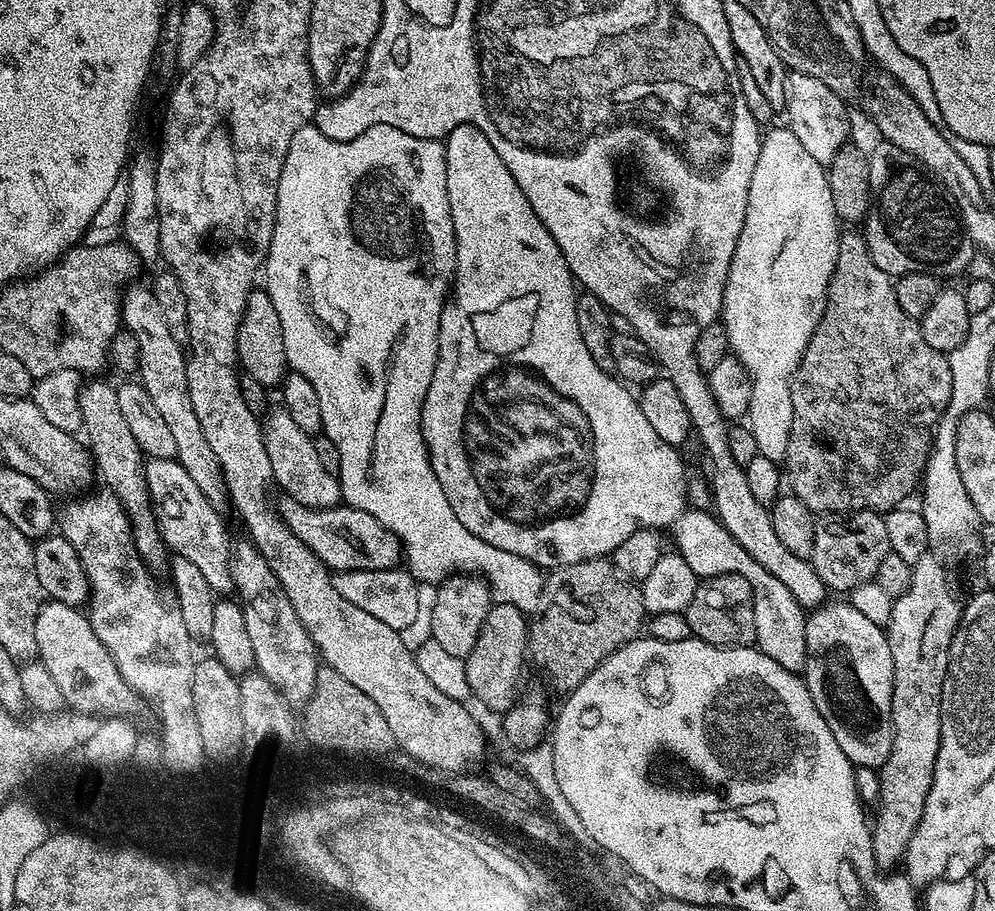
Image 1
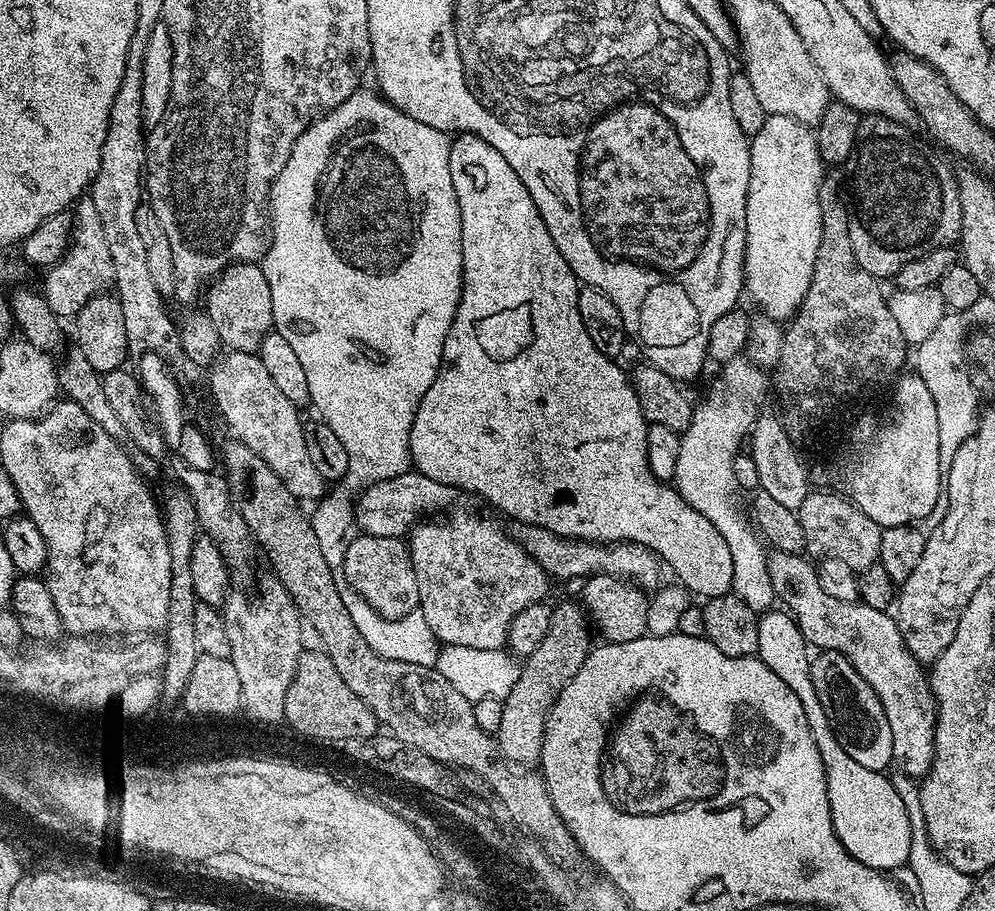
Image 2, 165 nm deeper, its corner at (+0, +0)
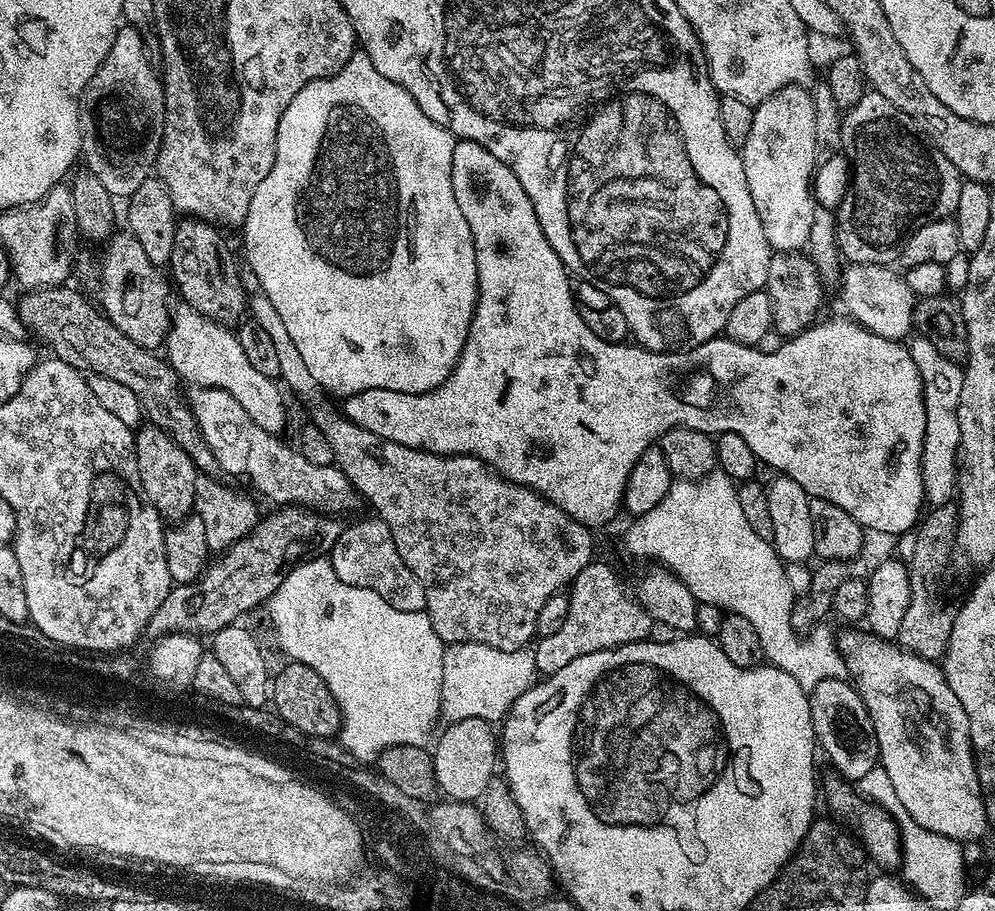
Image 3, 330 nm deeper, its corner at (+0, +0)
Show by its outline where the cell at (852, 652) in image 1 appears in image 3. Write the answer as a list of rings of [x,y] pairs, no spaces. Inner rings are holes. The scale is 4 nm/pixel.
[[[847,679],[818,682],[810,689],[810,718],[814,722],[814,734],[819,751],[828,755],[835,771],[849,782],[857,782],[872,771],[877,771],[880,759],[878,738],[870,722],[870,714],[856,693],[855,687]]]

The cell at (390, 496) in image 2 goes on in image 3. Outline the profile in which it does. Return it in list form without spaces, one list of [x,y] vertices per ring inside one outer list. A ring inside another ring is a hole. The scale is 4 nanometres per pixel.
[[[189,387],[186,392],[189,405],[194,406],[196,424],[206,438],[206,444],[216,459],[216,467],[225,477],[245,476],[264,496],[269,496],[276,506],[299,506],[318,512],[340,514],[348,512],[358,504],[358,493],[335,463],[314,466],[302,458],[299,447],[287,444],[275,432],[262,430],[242,405],[217,388]]]

